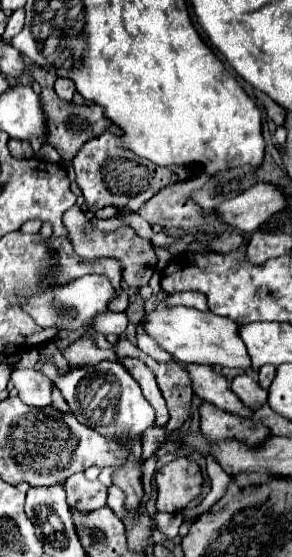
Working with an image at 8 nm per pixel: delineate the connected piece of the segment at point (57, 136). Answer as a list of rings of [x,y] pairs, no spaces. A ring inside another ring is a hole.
[[[33,64],[29,68],[29,76],[41,84],[41,110],[45,114],[45,142],[51,144],[53,148],[57,148],[59,156],[63,160],[73,160],[77,150],[93,136],[105,132],[105,128],[111,128],[111,122],[105,118],[101,106],[97,104],[89,104],[89,106],[75,106],[71,102],[63,102],[57,98],[55,90],[53,90],[53,82],[55,82],[55,74],[49,74],[47,70],[43,70],[41,66]]]

